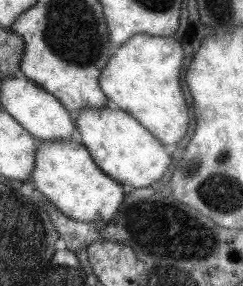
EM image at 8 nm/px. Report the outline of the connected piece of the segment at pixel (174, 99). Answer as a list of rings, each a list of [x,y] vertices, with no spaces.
[[[133,35],[109,57],[109,63],[101,70],[100,88],[110,106],[128,112],[161,143],[176,145],[189,123],[189,113],[187,107],[183,109],[183,95],[179,89],[179,69],[181,47],[173,37]]]

